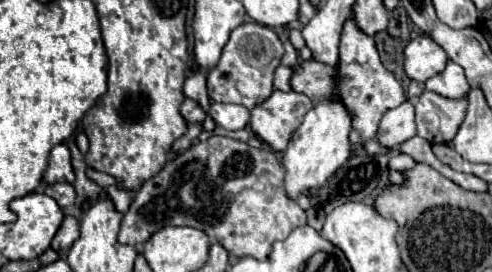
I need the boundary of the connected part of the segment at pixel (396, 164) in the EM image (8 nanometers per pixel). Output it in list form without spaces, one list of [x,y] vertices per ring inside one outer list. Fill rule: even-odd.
[[[399,154],[399,156],[391,158],[389,168],[391,168],[391,170],[399,170],[399,172],[403,172],[403,170],[411,170],[415,164],[417,164],[417,162],[415,162],[411,156],[407,156],[407,154]]]

